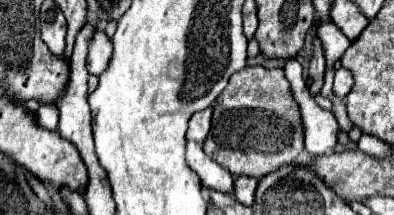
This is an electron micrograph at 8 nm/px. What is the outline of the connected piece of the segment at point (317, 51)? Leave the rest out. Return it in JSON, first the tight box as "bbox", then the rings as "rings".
{"bbox":[310,37,326,97],"rings":[[[314,37],[312,45],[314,45],[314,55],[312,55],[312,61],[310,61],[310,79],[312,79],[310,93],[312,93],[312,97],[314,97],[314,95],[320,93],[320,87],[322,87],[324,69],[326,69],[326,59],[324,59],[324,49],[322,49],[322,43],[320,43],[318,37]]]}

